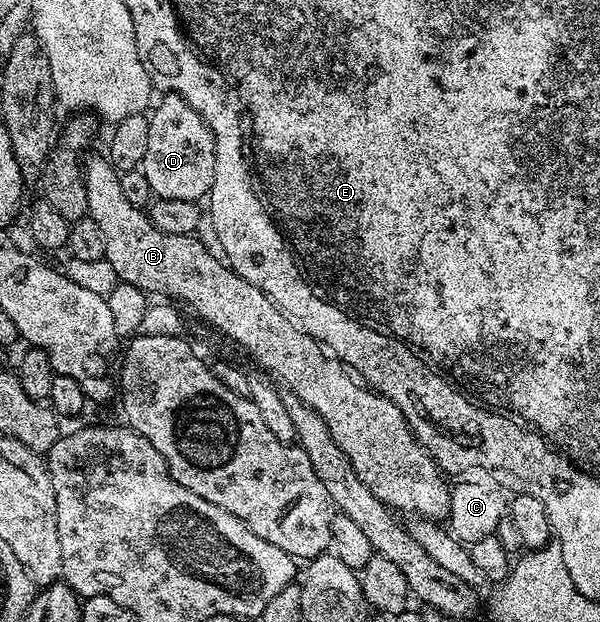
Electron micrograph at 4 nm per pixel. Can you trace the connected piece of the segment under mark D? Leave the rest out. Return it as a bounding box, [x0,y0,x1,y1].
[141,94,215,201]

